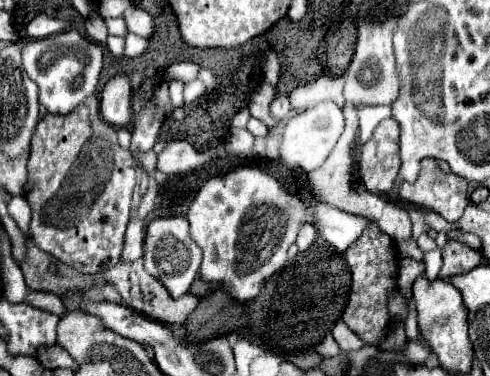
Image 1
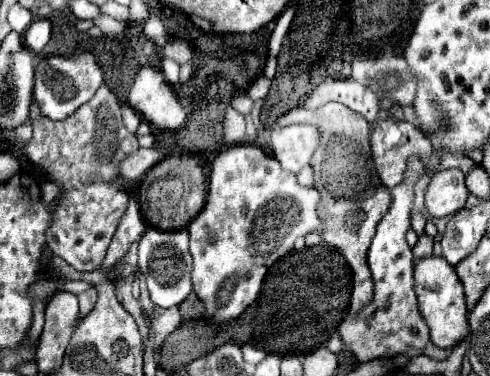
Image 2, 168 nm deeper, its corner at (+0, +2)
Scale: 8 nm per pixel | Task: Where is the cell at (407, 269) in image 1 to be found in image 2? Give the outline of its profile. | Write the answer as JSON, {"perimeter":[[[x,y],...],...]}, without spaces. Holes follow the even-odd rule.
{"perimeter":[[[424,234],[424,236],[420,236],[420,238],[418,238],[418,244],[416,244],[416,246],[414,246],[414,250],[412,250],[412,252],[414,252],[414,256],[416,256],[416,258],[430,256],[430,254],[432,254],[432,242],[434,242],[434,240],[432,240],[430,236],[426,236],[426,234]]]}

